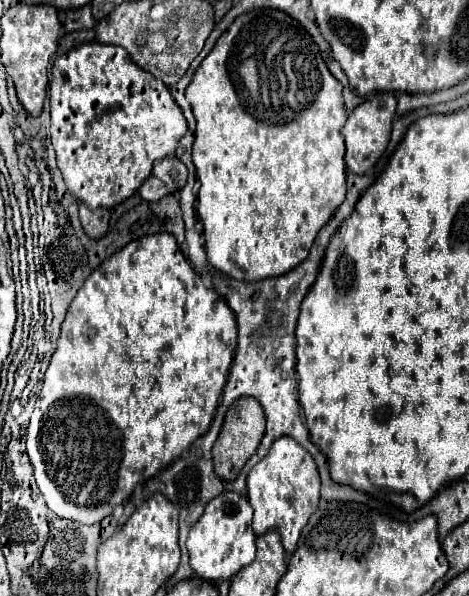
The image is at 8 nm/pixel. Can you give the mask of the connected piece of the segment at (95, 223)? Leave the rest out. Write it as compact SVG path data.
M83 201L79 203L79 217L85 233L89 237L103 237L109 225L109 211L107 209L89 209Z

